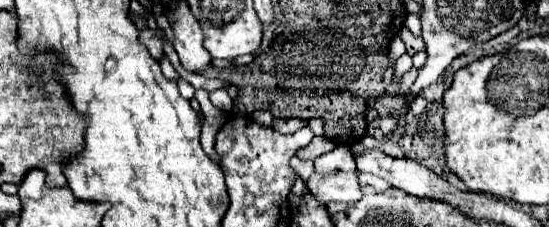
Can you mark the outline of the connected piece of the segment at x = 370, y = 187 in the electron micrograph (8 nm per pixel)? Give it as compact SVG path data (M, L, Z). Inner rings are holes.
M359 174L359 186L361 186L361 192L363 194L379 194L379 192L385 192L387 188L387 182L383 182L383 178L375 178L371 174Z

